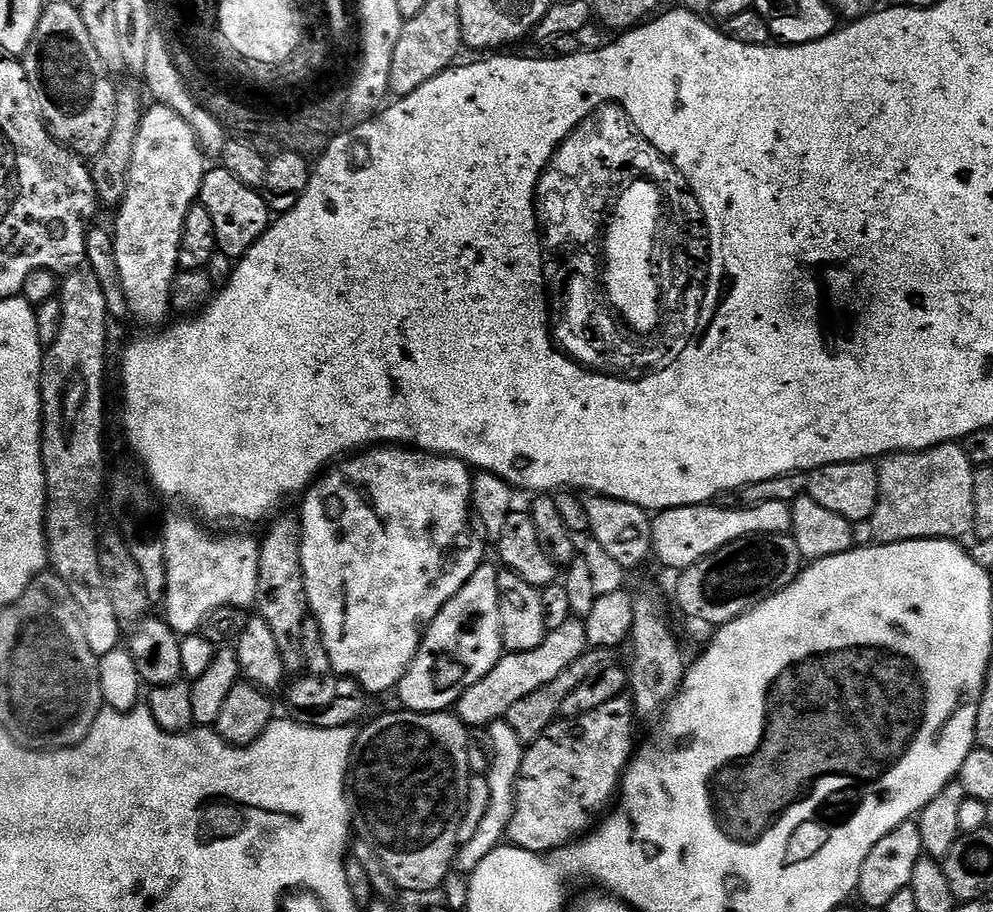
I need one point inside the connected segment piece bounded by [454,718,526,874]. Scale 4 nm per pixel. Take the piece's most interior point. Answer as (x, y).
(507, 750)

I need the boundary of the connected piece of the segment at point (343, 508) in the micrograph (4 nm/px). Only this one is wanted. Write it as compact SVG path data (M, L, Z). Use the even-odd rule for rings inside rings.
M372 446L367 450L361 451L359 454L353 455L351 458L344 458L339 462L333 463L331 467L313 483L312 487L309 488L307 492L303 493L302 501L304 500L304 509L299 509L298 515L300 517L300 529L302 530L302 574L306 578L308 607L311 615L316 618L318 626L320 627L321 637L324 639L325 648L328 651L329 660L332 663L332 672L341 676L351 676L352 679L360 684L360 687L364 689L365 693L388 692L391 688L393 691L393 689L399 685L400 680L406 674L406 670L412 665L412 660L416 657L416 651L420 649L422 629L431 624L434 617L442 610L442 606L446 606L448 599L451 598L465 582L463 566L456 560L452 560L448 564L448 551L450 551L468 532L468 520L470 524L470 513L472 512L472 478L473 473L470 471L469 465L465 464L462 460L457 460L454 456L441 456L435 452L422 452L420 449L411 446Z

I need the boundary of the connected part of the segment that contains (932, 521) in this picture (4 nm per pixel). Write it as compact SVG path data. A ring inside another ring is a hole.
M949 442L921 452L893 452L881 459L880 497L870 521L872 532L881 544L911 540L953 540L961 546L977 543L974 530L974 465L966 458L963 443Z

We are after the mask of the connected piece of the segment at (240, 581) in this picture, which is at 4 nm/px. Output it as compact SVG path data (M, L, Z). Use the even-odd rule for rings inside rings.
M172 516L162 524L166 542L166 590L162 607L168 625L181 637L199 633L204 619L222 606L247 609L255 605L258 594L258 562L260 561L260 540L252 536L215 536L207 532L199 519L188 516Z

